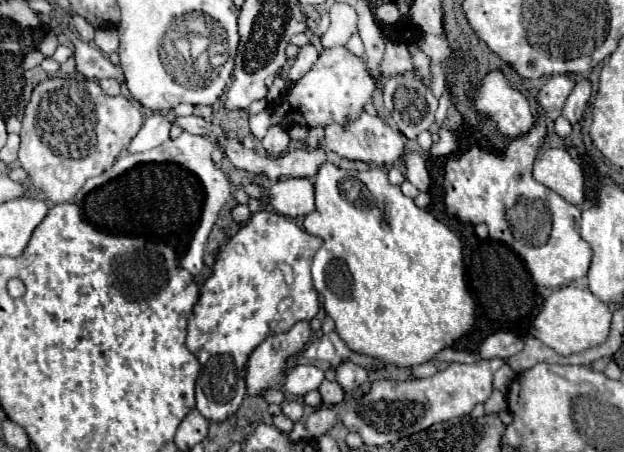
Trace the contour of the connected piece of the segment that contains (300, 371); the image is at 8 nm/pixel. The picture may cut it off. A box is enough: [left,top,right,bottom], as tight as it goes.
[284,365,324,395]

